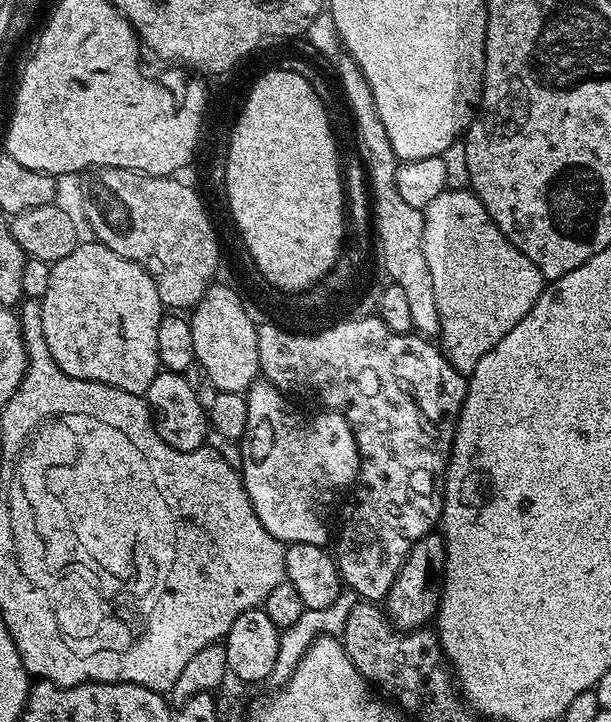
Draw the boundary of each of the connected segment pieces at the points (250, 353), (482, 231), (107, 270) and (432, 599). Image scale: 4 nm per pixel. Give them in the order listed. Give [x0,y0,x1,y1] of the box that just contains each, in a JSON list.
[[190,288,261,393],[422,189,544,374],[38,243,162,396],[382,531,445,632]]

